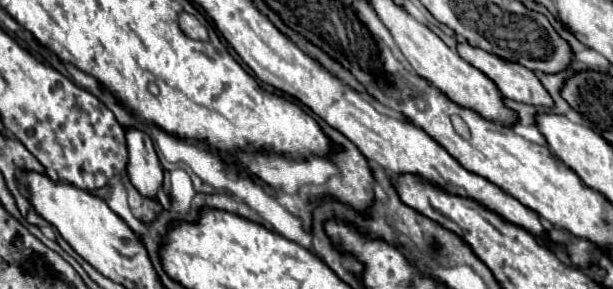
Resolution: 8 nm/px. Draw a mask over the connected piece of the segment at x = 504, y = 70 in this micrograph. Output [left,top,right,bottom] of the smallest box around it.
[457,37,553,107]

